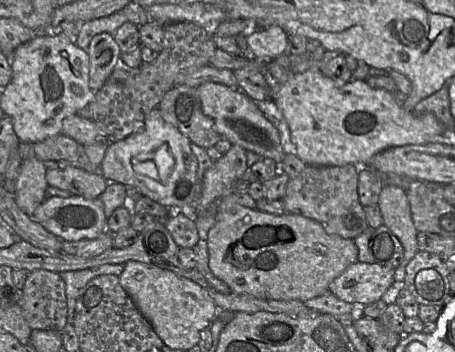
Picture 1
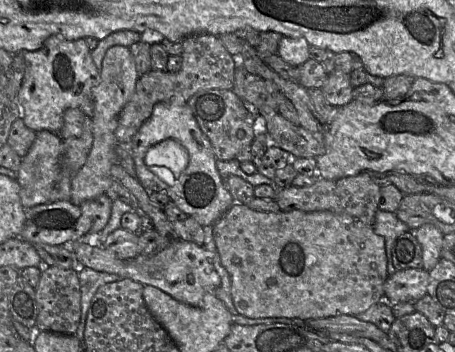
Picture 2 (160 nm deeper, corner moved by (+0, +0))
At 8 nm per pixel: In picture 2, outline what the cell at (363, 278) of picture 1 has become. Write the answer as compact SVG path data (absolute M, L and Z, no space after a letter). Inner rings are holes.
M403 269L390 274L384 285L384 300L390 305L398 302L415 302L427 294L429 271Z

